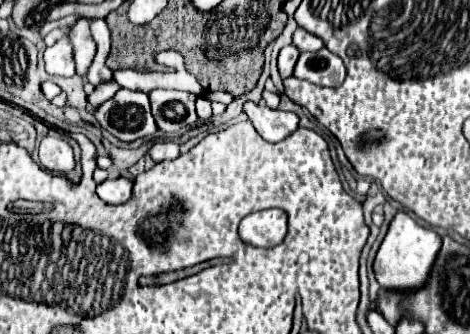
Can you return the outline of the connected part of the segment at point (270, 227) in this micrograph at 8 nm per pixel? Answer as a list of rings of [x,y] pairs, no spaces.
[[[278,208],[246,216],[240,224],[240,238],[252,246],[270,248],[286,236],[286,214]]]

